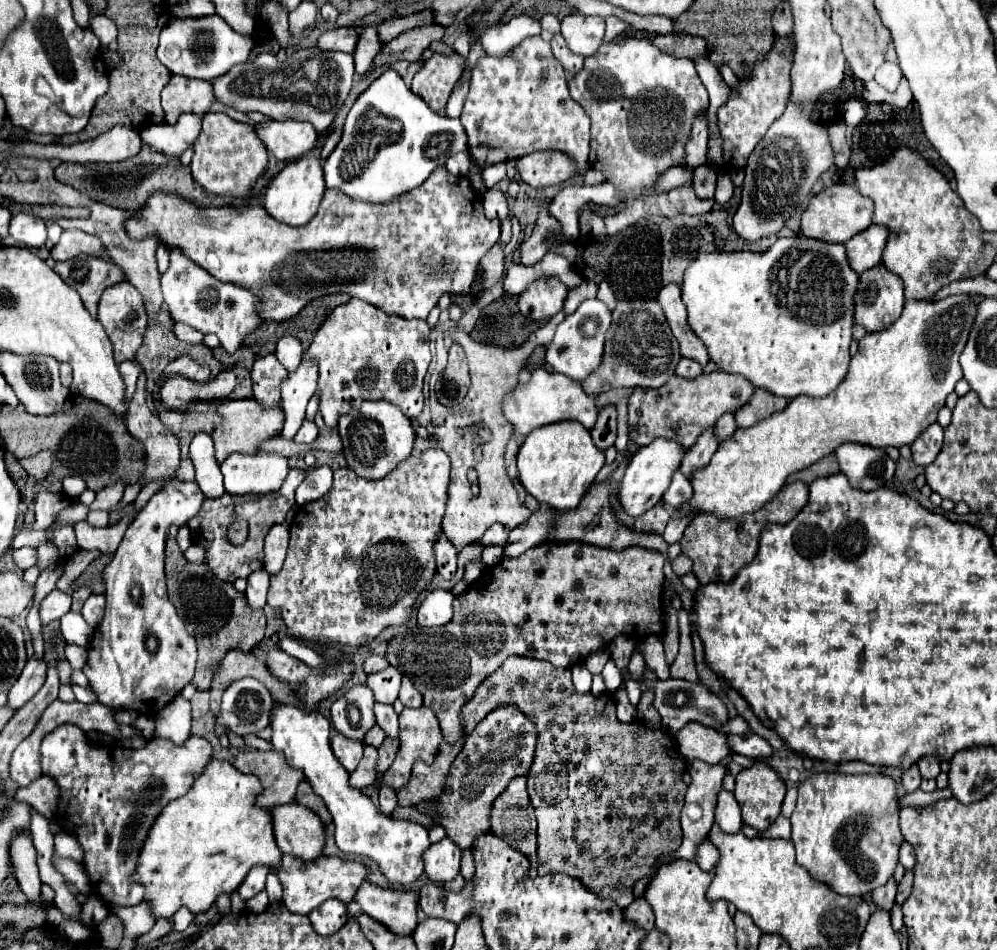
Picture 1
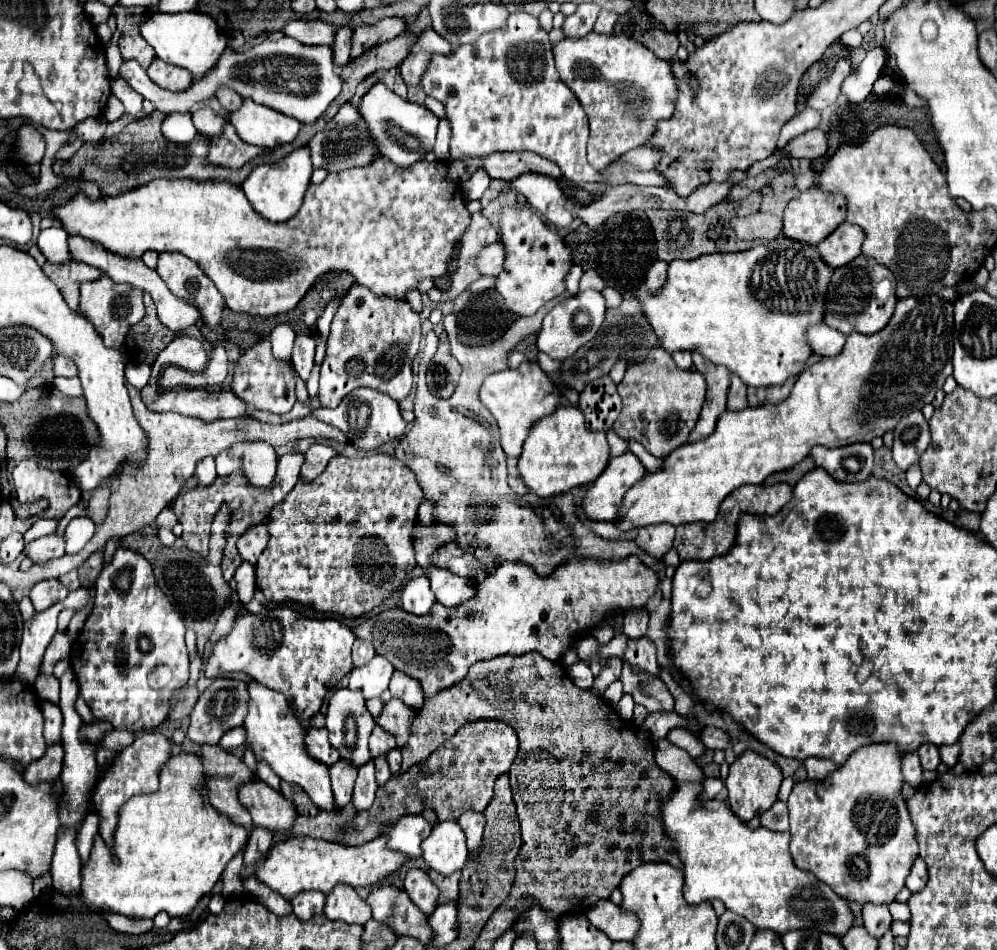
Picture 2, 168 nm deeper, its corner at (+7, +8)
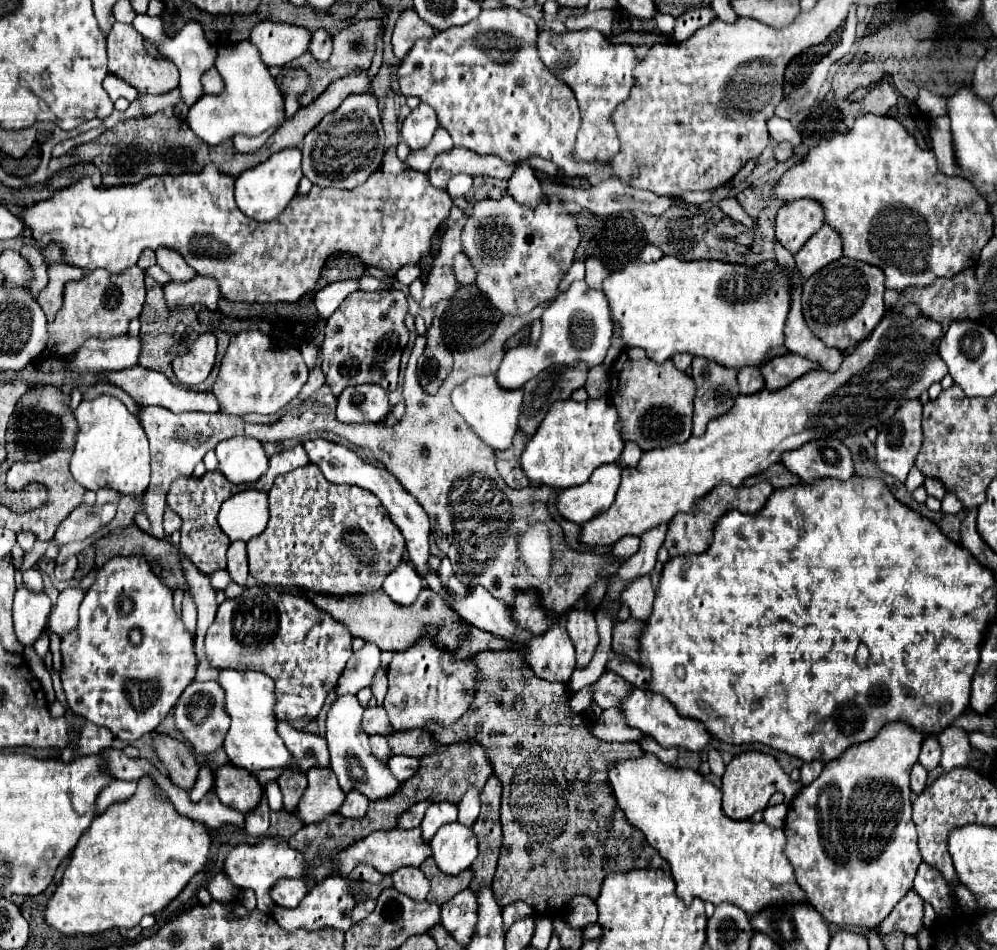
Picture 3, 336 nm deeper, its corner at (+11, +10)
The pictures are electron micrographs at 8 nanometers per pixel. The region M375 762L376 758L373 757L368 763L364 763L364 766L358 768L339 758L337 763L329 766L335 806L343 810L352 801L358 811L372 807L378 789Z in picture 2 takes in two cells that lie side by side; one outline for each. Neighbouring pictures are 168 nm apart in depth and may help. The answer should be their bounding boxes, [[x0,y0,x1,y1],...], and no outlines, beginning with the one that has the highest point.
[[352,758,378,811],[329,758,358,810]]

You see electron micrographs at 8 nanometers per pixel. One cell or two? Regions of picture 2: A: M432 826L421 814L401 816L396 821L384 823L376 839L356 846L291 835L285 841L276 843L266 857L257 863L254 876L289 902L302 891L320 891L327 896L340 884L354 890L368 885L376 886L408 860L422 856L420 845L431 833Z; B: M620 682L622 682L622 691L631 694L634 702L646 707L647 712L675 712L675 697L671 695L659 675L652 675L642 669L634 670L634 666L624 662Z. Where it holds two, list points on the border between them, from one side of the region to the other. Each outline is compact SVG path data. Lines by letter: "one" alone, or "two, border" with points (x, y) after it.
A: two, border (377, 837), (382, 836), (386, 840), (385, 843), (388, 848), (404, 854), (408, 859)
B: one

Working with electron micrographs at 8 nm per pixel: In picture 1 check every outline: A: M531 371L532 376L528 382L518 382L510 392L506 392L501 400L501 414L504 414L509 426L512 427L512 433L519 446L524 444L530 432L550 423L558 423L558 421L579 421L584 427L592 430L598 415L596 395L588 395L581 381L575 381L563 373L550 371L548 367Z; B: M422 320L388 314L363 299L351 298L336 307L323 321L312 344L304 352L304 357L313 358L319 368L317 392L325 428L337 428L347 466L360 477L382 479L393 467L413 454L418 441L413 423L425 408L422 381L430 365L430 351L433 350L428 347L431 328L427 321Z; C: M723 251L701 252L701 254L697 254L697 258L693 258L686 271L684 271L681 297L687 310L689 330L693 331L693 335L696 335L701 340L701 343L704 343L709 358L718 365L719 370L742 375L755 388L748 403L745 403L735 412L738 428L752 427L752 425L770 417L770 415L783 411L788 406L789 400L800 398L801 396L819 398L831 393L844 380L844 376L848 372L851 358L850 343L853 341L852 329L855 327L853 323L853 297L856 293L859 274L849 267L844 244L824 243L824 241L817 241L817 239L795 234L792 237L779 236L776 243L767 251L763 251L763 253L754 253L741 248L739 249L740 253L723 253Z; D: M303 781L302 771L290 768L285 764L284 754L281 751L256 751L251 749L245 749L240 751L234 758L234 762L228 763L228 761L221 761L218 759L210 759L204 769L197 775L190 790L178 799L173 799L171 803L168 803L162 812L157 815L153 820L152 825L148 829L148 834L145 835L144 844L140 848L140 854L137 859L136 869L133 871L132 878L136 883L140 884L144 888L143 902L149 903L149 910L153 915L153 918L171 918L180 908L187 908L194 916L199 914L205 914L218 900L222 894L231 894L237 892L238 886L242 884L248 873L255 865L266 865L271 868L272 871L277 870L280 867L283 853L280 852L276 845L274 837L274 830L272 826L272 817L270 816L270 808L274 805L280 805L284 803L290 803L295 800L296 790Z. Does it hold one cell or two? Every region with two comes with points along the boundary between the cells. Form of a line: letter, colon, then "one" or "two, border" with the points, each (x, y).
A: one
B: two, border (413, 421), (393, 402), (365, 400), (358, 407), (344, 412), (337, 419), (337, 427)
C: two, border (755, 388), (763, 388), (778, 396), (789, 399)
D: two, border (231, 765), (257, 780), (260, 790), (253, 797), (253, 804), (268, 810)

